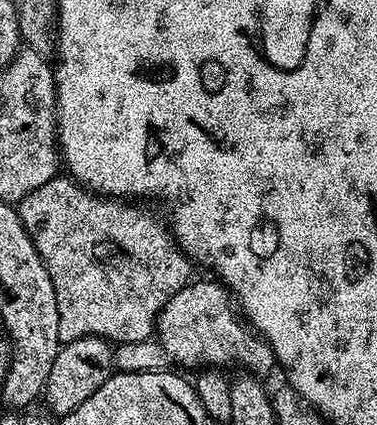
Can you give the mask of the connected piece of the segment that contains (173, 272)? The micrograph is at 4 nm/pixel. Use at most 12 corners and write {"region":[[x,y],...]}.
{"region":[[69,176],[16,209],[59,343],[149,338],[192,281],[169,225]]}

